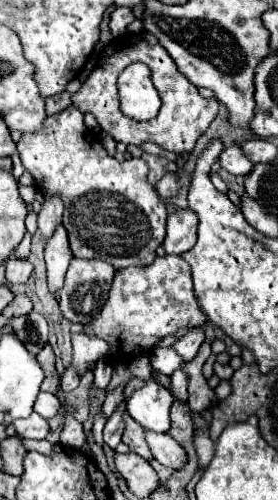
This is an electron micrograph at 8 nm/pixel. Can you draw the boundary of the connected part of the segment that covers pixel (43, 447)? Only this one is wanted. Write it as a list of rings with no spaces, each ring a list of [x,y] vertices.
[[[19,437],[19,439],[21,439],[21,445],[25,445],[27,451],[39,451],[39,453],[43,453],[43,455],[51,451],[51,443],[45,441],[45,439],[41,439],[41,441],[29,441],[29,439],[25,439],[25,437]]]

